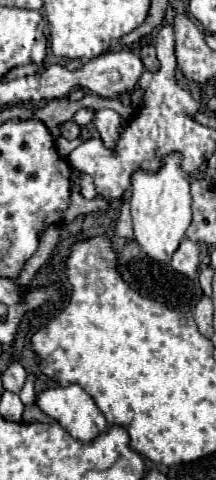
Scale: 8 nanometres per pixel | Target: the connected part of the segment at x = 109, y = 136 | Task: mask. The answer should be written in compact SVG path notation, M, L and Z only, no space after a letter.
M99 110L95 114L93 122L101 134L103 144L107 144L107 148L115 148L119 136L123 132L123 126L125 126L123 118L115 110Z

